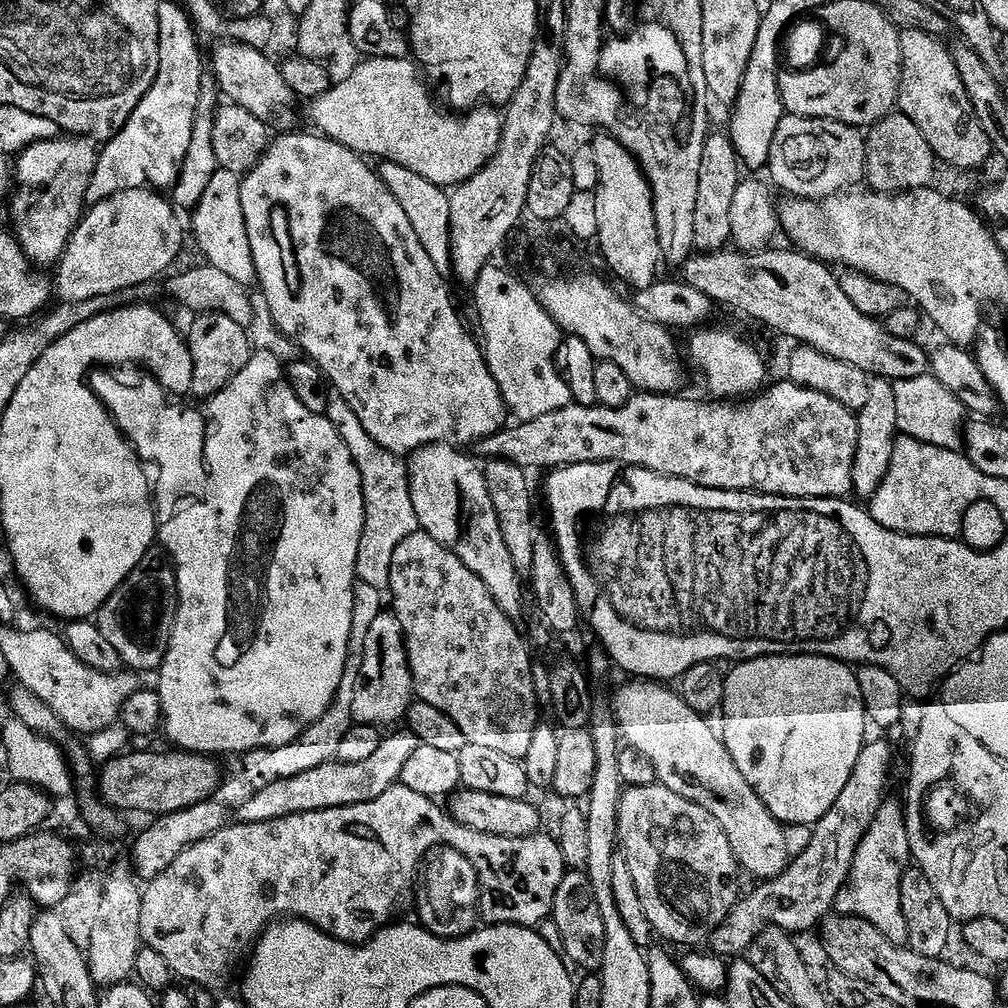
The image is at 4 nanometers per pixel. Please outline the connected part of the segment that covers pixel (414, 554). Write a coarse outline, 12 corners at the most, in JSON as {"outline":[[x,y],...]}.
{"outline":[[428,531],[393,558],[390,608],[462,604],[466,563]]}

